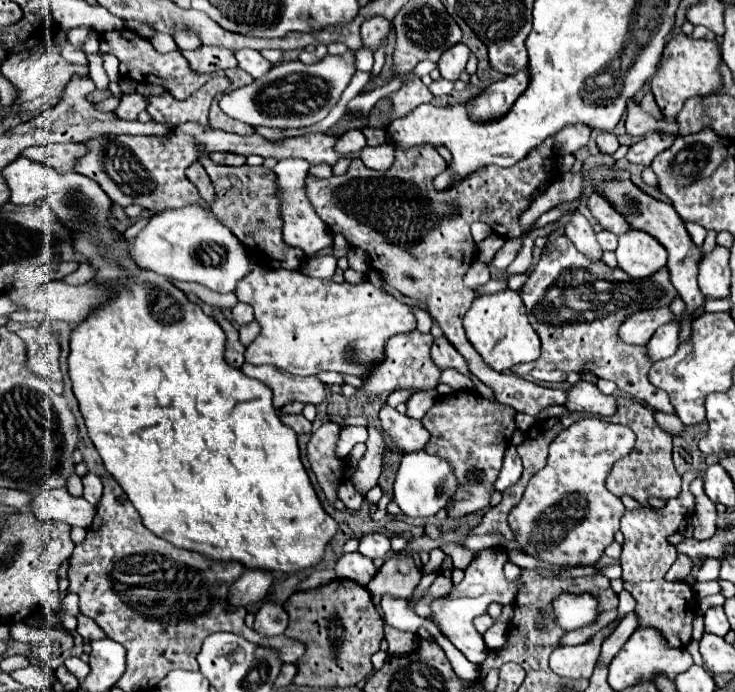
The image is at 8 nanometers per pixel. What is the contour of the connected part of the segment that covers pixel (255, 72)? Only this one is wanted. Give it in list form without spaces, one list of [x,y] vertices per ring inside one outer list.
[[[240,49],[234,53],[238,59],[238,67],[244,69],[246,73],[250,73],[252,77],[264,77],[264,73],[268,73],[268,69],[272,69],[272,63],[268,59],[262,57],[260,51],[252,51],[252,49]]]

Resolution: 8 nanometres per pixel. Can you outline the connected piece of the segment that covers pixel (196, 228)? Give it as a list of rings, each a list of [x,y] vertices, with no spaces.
[[[198,201],[156,213],[134,237],[130,255],[142,269],[178,281],[196,281],[216,293],[234,293],[236,283],[252,269],[252,261],[238,237],[216,217],[210,205],[204,207]]]

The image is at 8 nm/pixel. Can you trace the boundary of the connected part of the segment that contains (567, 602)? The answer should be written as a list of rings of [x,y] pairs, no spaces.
[[[560,593],[556,599],[552,599],[550,607],[554,613],[554,623],[564,633],[594,625],[598,619],[598,601],[592,597],[592,593]]]

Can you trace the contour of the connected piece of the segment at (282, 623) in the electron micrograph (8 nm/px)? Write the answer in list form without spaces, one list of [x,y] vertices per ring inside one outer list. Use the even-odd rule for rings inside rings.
[[[264,601],[260,611],[256,613],[254,629],[266,635],[280,635],[284,633],[286,625],[288,625],[288,613],[284,613],[284,607],[274,601]]]

